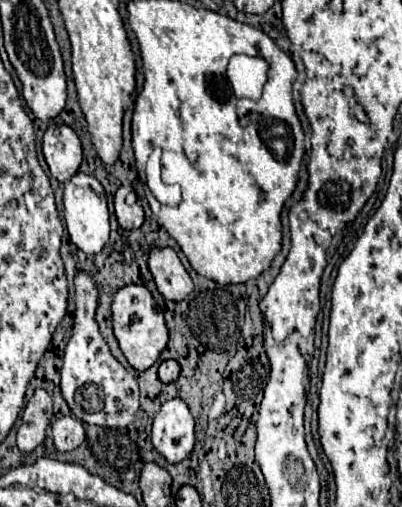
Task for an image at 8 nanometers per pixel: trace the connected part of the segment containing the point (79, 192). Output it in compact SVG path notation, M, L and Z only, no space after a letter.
M80 171L70 181L64 183L64 219L66 219L66 229L70 233L70 239L80 251L94 255L100 253L102 247L108 243L110 223L108 223L106 193L94 175Z

